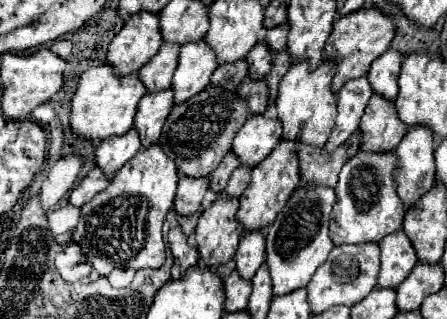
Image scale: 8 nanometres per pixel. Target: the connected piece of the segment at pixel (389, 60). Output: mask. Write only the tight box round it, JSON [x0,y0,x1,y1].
[368,50,402,100]

